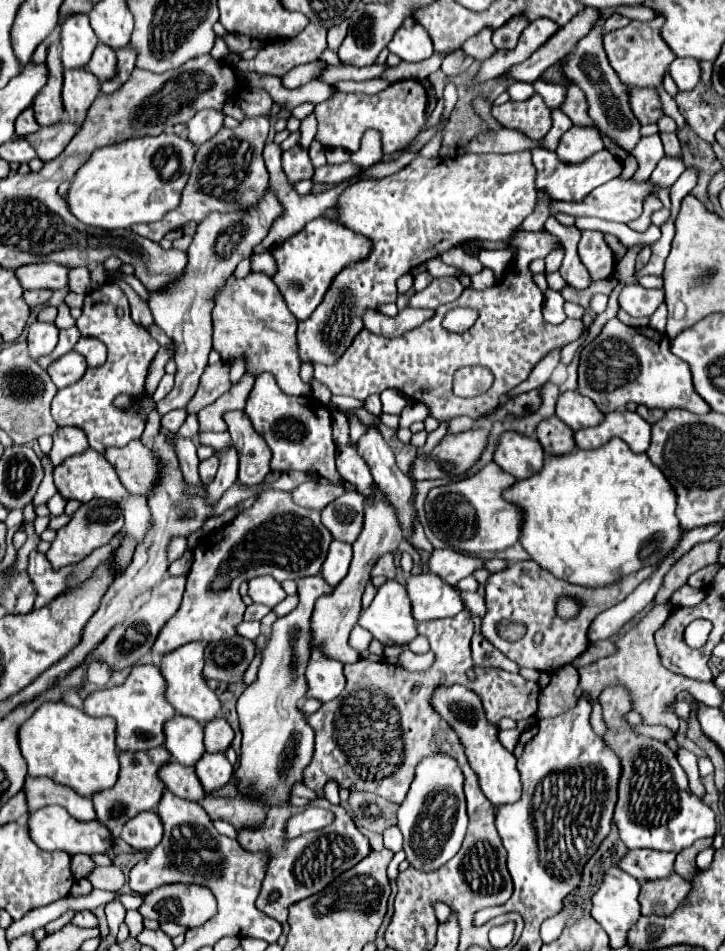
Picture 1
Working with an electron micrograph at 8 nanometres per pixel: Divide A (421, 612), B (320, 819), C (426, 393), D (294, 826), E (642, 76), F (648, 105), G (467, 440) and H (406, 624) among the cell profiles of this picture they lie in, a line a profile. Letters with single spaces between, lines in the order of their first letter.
A
B D
C
E
F
G
H

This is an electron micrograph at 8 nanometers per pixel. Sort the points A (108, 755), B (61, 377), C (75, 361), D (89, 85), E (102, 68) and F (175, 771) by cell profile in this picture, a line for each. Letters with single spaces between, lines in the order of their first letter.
A
B C
D
E
F

